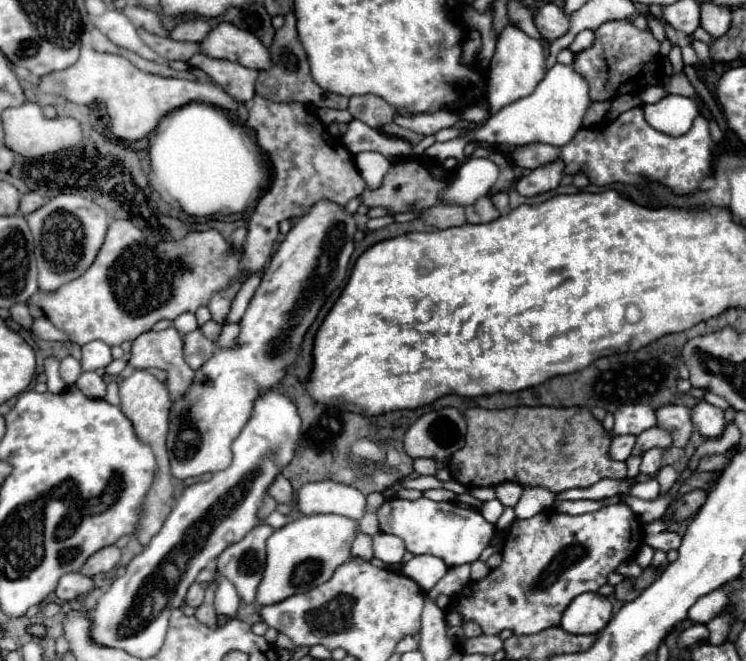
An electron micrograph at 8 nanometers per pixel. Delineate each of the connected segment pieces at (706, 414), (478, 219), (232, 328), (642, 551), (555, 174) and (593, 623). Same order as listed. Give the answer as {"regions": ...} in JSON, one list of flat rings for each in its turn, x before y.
{"regions":[[[701,401,699,405,693,407,693,425,695,429,707,437,707,439,715,439,715,437,721,437,725,427,727,427,727,421,725,421,725,413,705,401]],[[489,195,481,197,475,205,465,207,465,213,467,213,467,223,489,223,489,221,495,221,495,219,501,215,501,213,493,207]],[[238,323,224,324,222,331,216,341,216,345,219,348,229,348,236,344,236,339,240,332,240,326]],[[643,544,637,552,635,562,643,569,651,564,655,550,648,545]],[[553,161,545,167,533,169,527,177,521,177,515,183,515,191,523,197,533,197,533,195,539,195,539,193,547,193,547,191,553,191,559,185,561,177,563,177,563,163]],[[599,593,575,597,561,615,561,629,573,635,599,633,611,619,611,601]]]}

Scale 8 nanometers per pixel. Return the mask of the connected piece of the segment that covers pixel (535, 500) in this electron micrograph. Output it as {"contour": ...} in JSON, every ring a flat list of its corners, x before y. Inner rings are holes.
{"contour":[[525,487,519,503,515,505,515,515,519,519,533,517,555,503,555,493,545,487]]}

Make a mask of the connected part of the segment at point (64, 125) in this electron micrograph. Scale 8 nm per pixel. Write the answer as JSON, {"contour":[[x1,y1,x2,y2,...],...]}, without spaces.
{"contour":[[25,101,25,105,13,107,13,109,5,109,3,113,3,129,5,129,5,145,29,159,37,159,43,157,47,153,55,153,59,149,67,149,67,147,75,147,83,133,81,133,81,125,71,119,71,117,61,117,61,119,45,119,41,113,41,107,37,103,29,103]]}

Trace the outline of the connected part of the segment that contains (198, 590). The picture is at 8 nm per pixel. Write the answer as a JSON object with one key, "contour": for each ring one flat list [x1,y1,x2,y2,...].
{"contour":[[193,583,191,587,189,587,189,591,187,591,187,599,185,599,185,603,189,605,189,607,199,607,201,603,203,603,203,587,199,585,199,583]]}

